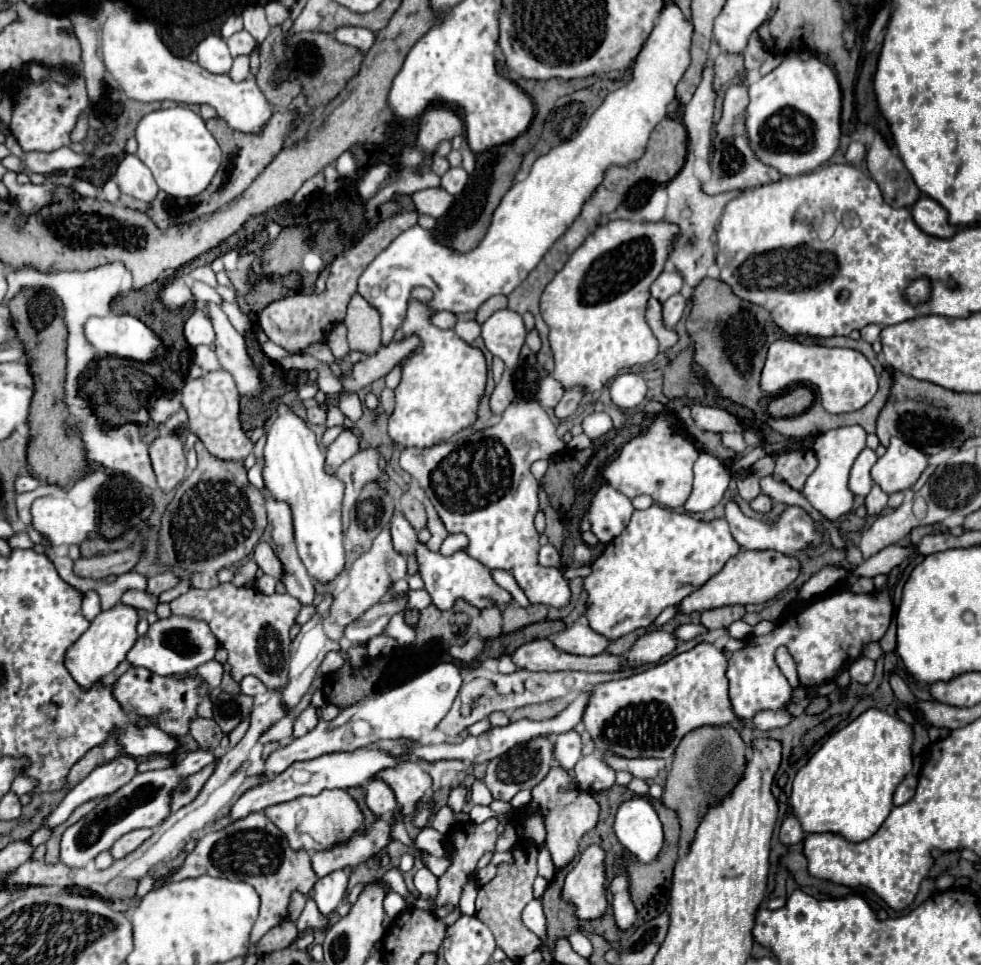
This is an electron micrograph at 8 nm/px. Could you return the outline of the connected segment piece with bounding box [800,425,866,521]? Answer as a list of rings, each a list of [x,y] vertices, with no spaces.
[[[850,425],[850,427],[840,427],[840,429],[832,429],[828,433],[822,433],[814,439],[814,453],[818,459],[818,467],[814,469],[814,473],[806,479],[804,487],[802,487],[802,495],[804,499],[808,499],[808,503],[828,521],[836,521],[838,517],[846,515],[852,511],[854,505],[854,495],[848,489],[848,473],[852,463],[856,461],[858,453],[866,447],[866,431],[858,425]]]

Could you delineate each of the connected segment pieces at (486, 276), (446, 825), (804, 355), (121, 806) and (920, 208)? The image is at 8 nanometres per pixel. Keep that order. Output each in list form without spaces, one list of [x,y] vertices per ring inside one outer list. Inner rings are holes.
[[[668,3],[636,57],[632,79],[606,95],[604,103],[574,139],[538,157],[530,175],[510,187],[494,211],[486,237],[476,249],[456,253],[440,245],[432,231],[420,225],[398,235],[368,265],[358,281],[358,295],[380,313],[382,345],[390,343],[394,331],[402,325],[414,287],[432,289],[434,299],[430,307],[454,315],[476,311],[494,295],[510,295],[580,215],[582,205],[602,183],[602,173],[612,165],[624,167],[644,155],[652,129],[668,115],[670,103],[676,97],[676,85],[690,65],[690,39],[692,23],[682,17],[682,11],[674,3]]]
[[[442,807],[442,809],[434,815],[432,827],[434,827],[436,831],[440,831],[442,835],[446,835],[448,829],[452,827],[452,823],[454,823],[454,813],[452,813],[452,809],[450,809],[450,807]]]
[[[778,339],[768,347],[766,363],[760,375],[760,389],[776,395],[798,381],[810,381],[818,387],[822,407],[830,413],[850,413],[862,409],[878,391],[878,377],[862,353],[826,347],[820,344],[803,344],[790,339]]]
[[[200,749],[188,753],[182,761],[168,769],[156,769],[156,771],[144,771],[136,773],[130,783],[120,787],[118,791],[102,797],[102,801],[80,821],[76,821],[72,827],[68,827],[62,835],[60,843],[60,861],[68,867],[86,867],[88,861],[92,861],[98,853],[110,849],[116,839],[120,839],[124,833],[140,827],[156,827],[162,823],[172,811],[170,811],[170,795],[178,783],[206,765],[214,761],[214,753],[210,749]]]
[[[926,195],[920,201],[916,201],[910,211],[912,211],[916,225],[928,235],[934,235],[934,237],[940,237],[940,239],[950,239],[952,235],[958,233],[958,229],[954,229],[948,223],[946,209]]]

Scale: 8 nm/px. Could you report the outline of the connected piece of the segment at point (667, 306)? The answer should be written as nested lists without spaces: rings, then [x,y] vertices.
[[[680,293],[674,295],[674,297],[670,297],[662,305],[662,323],[664,323],[666,329],[672,329],[680,321],[680,317],[684,313],[684,307],[686,307],[686,299]]]

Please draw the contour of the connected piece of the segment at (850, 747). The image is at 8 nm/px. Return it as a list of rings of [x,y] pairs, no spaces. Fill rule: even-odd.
[[[868,709],[836,731],[798,771],[792,789],[792,809],[804,833],[840,833],[848,841],[874,835],[892,811],[892,795],[912,769],[914,729],[880,709]]]

